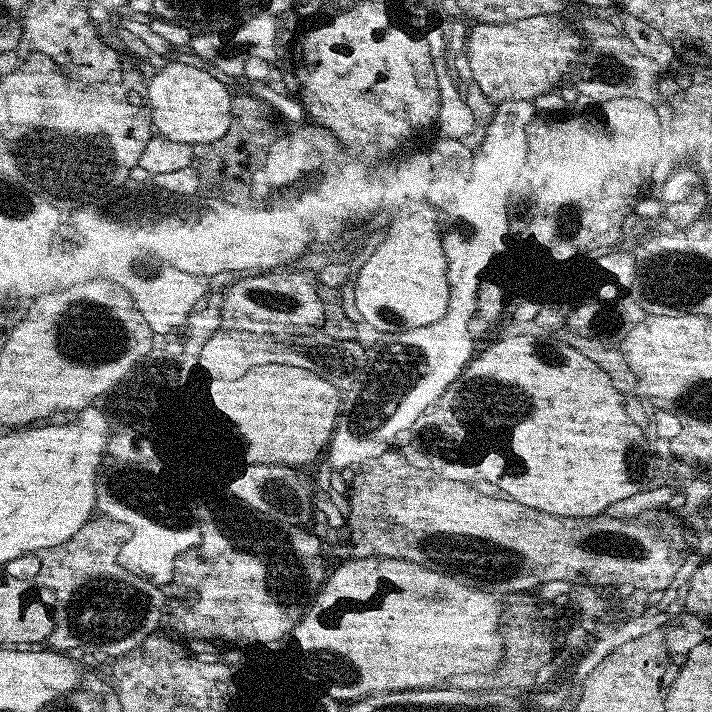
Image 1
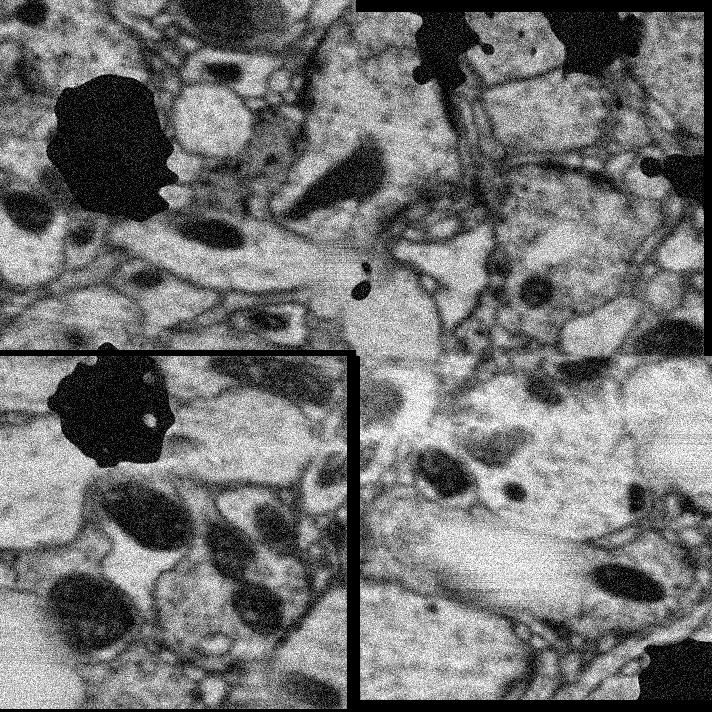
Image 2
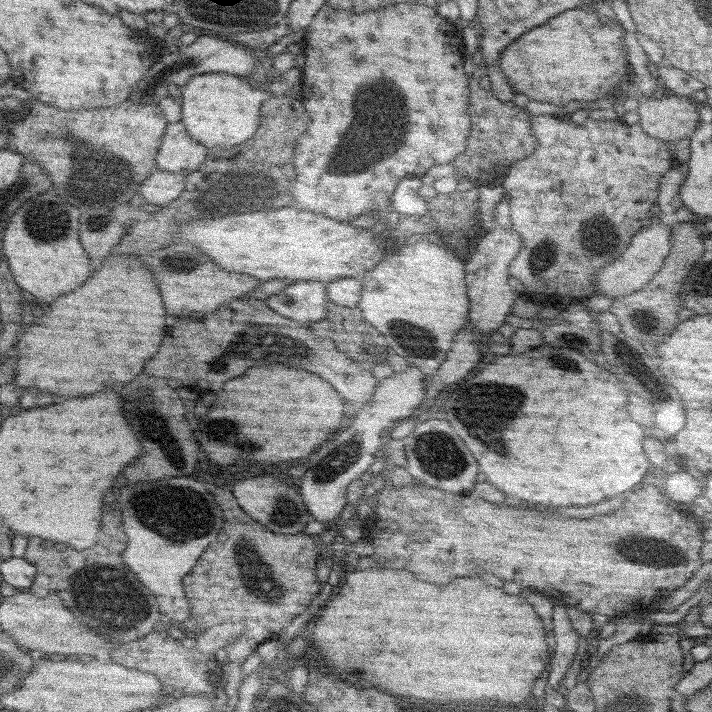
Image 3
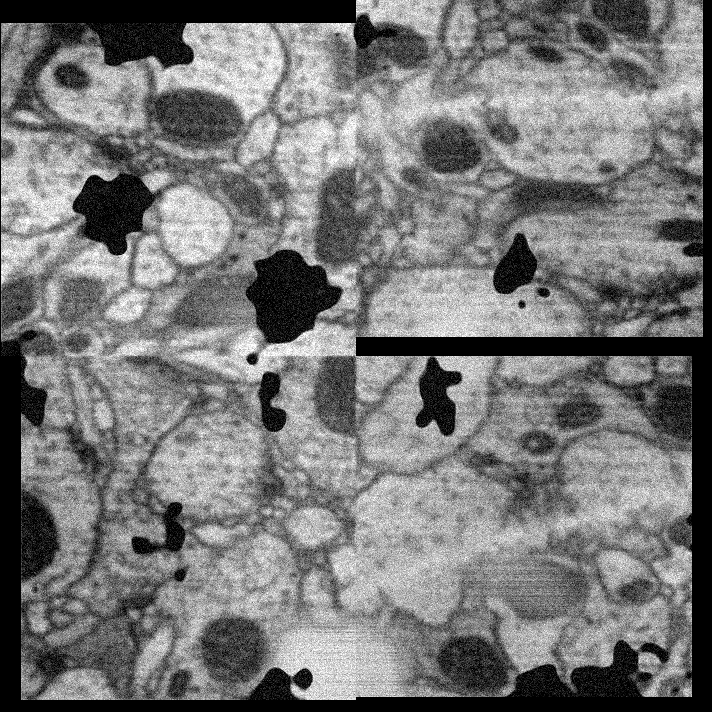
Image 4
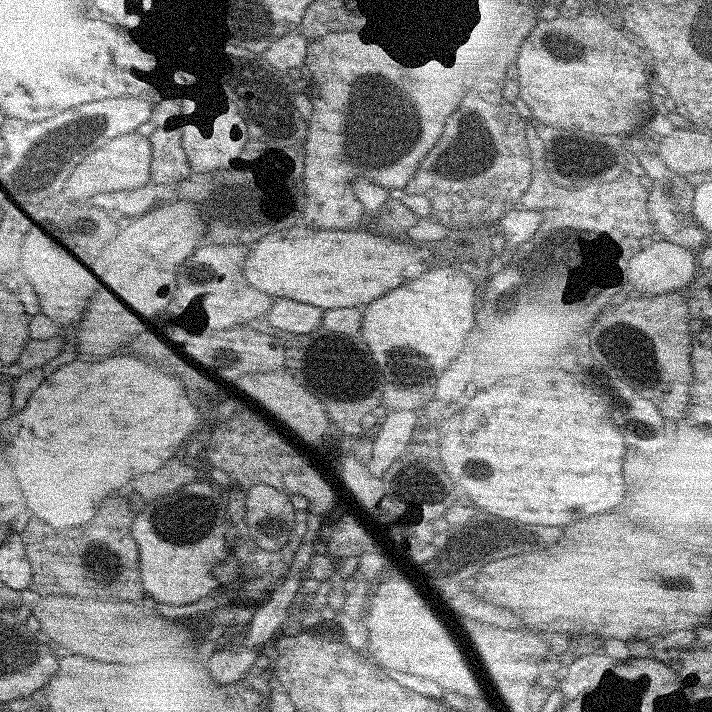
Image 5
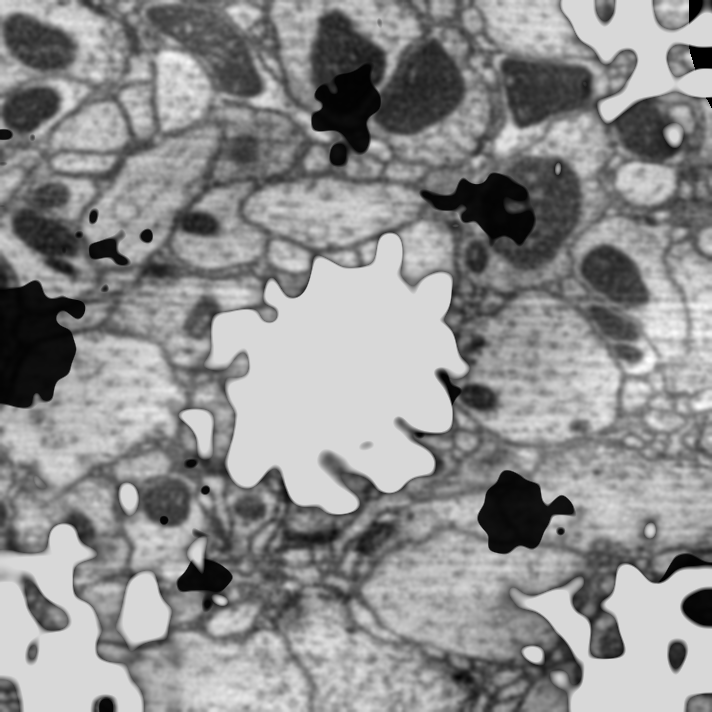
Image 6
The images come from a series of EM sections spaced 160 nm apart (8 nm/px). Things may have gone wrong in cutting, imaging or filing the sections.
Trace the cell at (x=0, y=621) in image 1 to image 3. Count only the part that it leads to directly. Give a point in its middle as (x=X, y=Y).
(x=43, y=623)

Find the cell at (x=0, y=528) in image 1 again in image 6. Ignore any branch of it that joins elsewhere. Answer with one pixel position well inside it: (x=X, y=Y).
(x=80, y=401)

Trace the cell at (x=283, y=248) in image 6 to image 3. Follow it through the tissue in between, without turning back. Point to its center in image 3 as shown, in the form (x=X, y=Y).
(x=306, y=302)

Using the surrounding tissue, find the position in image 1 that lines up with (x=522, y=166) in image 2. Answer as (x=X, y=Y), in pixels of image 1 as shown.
(x=520, y=116)

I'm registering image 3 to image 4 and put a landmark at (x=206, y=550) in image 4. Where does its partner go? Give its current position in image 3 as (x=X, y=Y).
(x=572, y=142)

